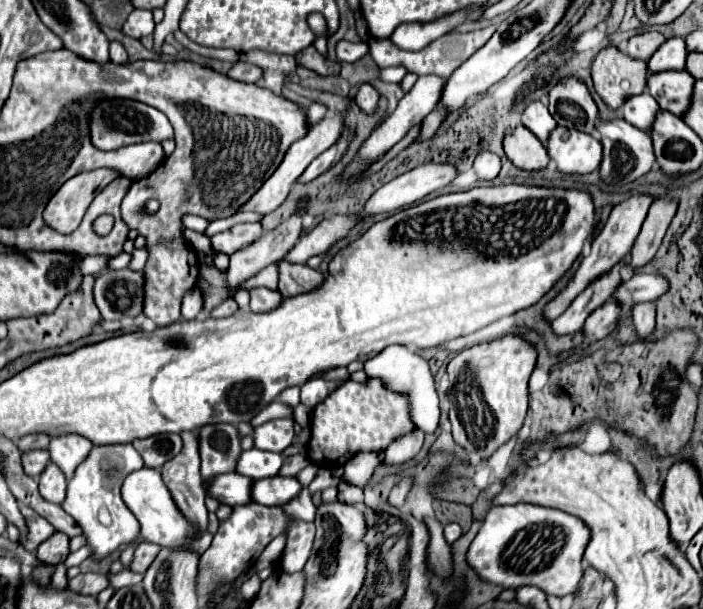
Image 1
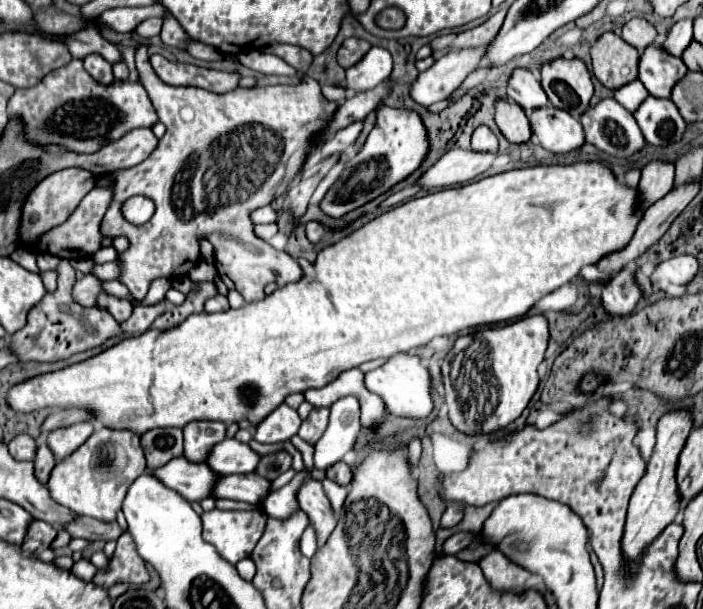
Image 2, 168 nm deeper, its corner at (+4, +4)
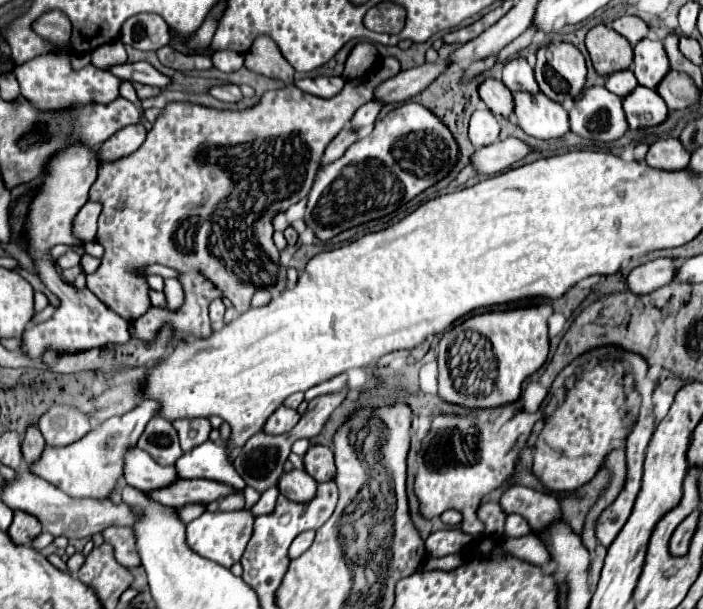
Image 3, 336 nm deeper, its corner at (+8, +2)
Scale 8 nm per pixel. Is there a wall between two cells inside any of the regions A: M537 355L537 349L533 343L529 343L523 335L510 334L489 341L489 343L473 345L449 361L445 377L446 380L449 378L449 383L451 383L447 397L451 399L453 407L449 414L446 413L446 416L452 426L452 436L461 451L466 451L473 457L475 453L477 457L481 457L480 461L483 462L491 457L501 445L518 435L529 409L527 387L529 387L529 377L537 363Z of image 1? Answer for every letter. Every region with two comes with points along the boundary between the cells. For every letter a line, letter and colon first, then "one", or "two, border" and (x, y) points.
A: one

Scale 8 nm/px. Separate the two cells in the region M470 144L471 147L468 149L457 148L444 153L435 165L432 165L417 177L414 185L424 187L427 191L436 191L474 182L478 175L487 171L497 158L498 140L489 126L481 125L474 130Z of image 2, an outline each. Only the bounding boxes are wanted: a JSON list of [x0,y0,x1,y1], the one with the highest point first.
[[470,125,498,153],[414,149,498,191]]

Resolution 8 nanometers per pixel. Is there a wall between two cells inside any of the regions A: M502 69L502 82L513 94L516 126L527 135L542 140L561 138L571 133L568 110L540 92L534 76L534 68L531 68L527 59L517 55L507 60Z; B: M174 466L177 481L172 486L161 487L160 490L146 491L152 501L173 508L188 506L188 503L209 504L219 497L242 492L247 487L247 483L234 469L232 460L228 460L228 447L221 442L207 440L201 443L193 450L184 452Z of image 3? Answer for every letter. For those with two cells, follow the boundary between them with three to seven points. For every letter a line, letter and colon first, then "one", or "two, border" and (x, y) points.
A: two, border (540, 92), (529, 93), (526, 90), (519, 90), (513, 94)
B: two, border (178, 478), (211, 478), (214, 481), (231, 486), (236, 491)

